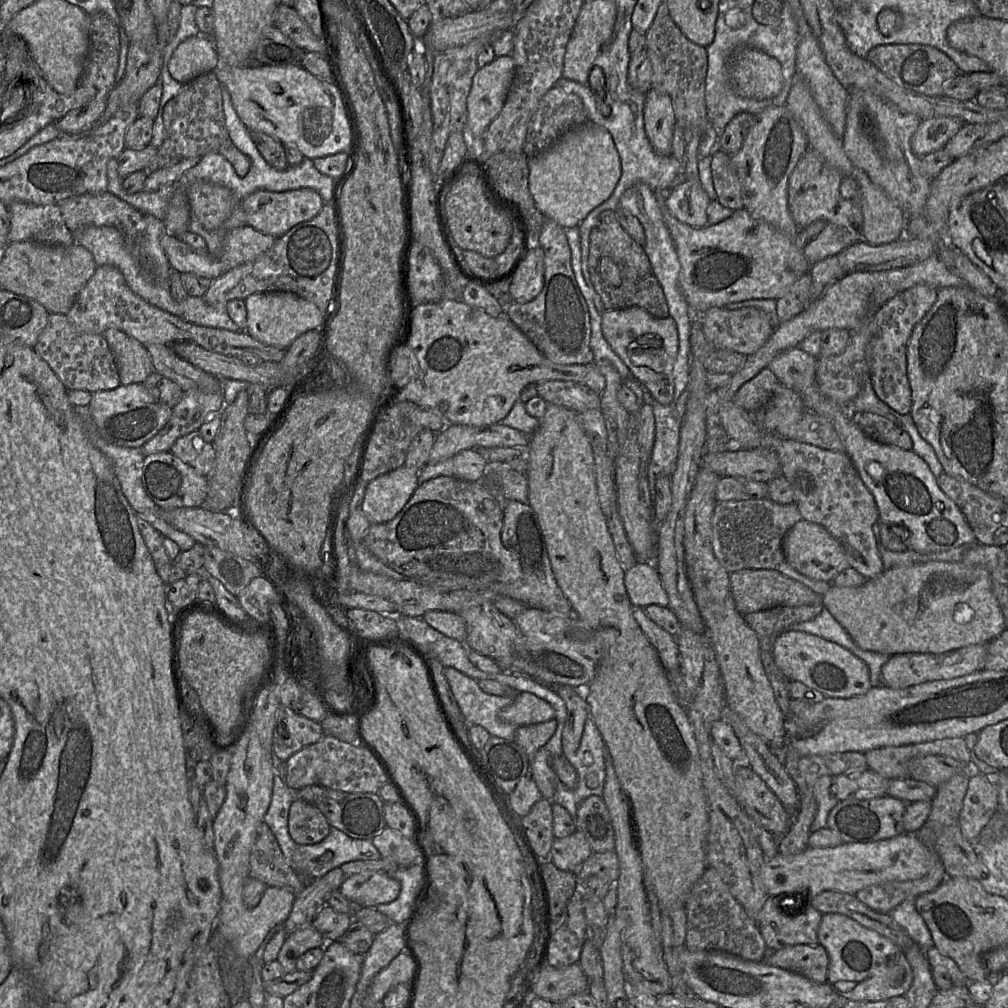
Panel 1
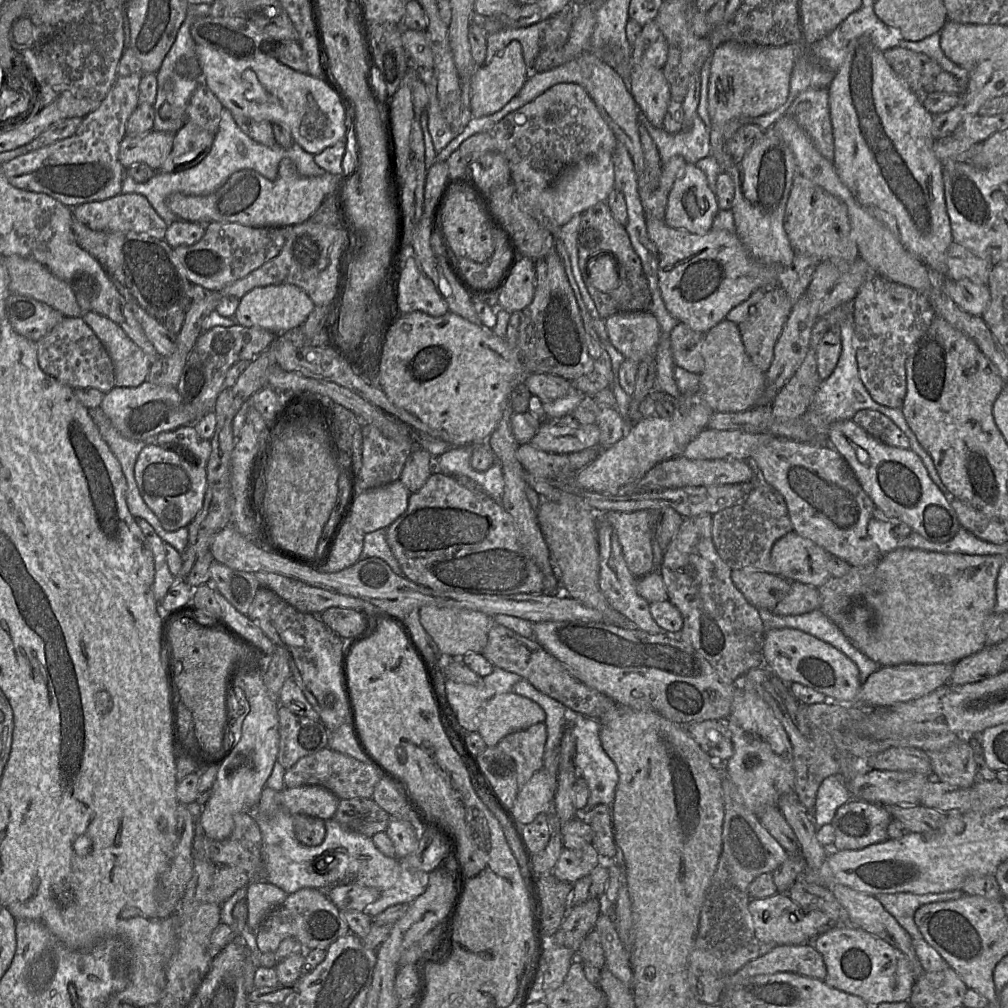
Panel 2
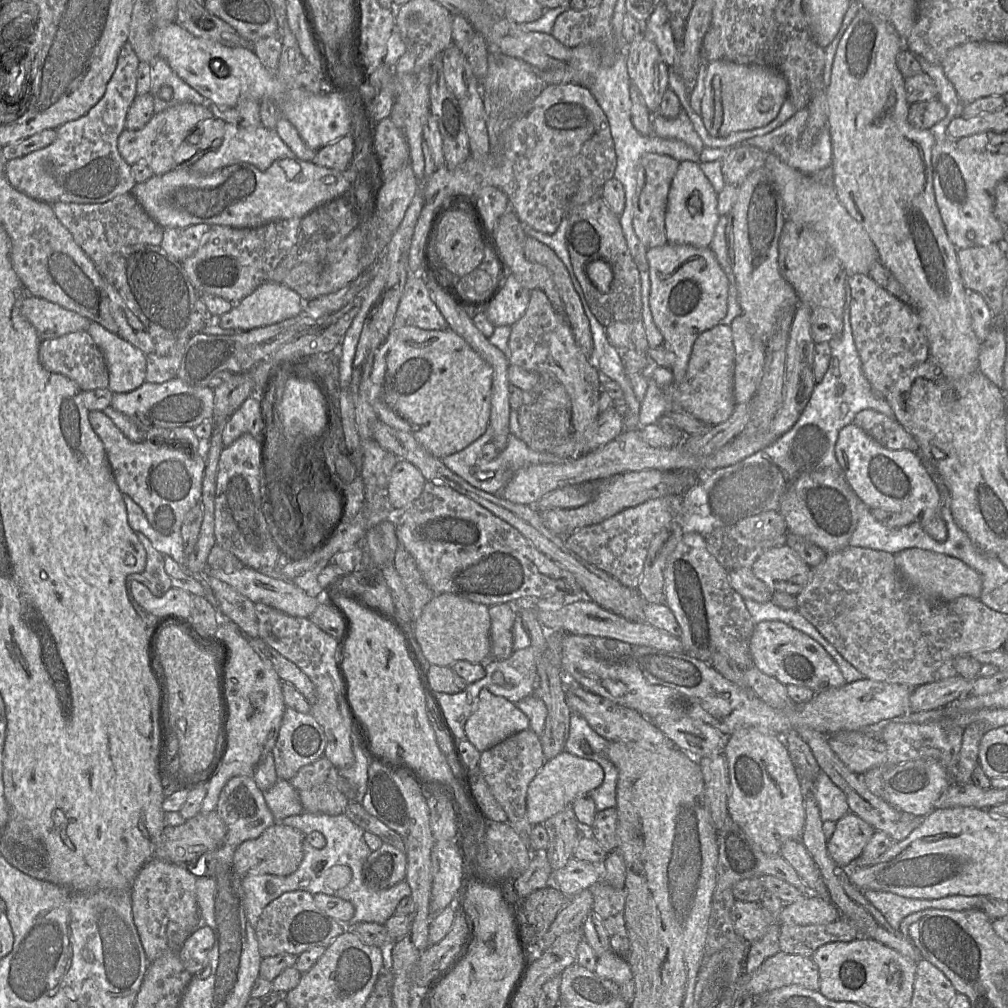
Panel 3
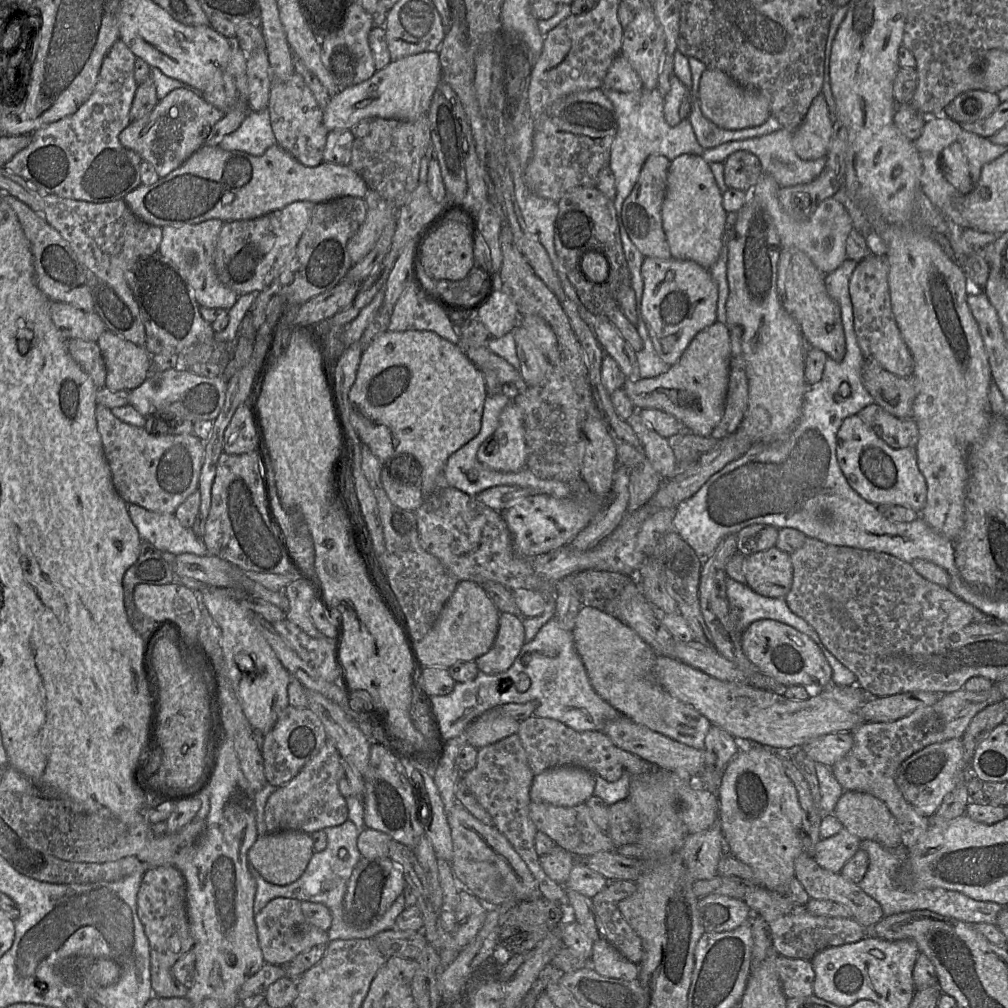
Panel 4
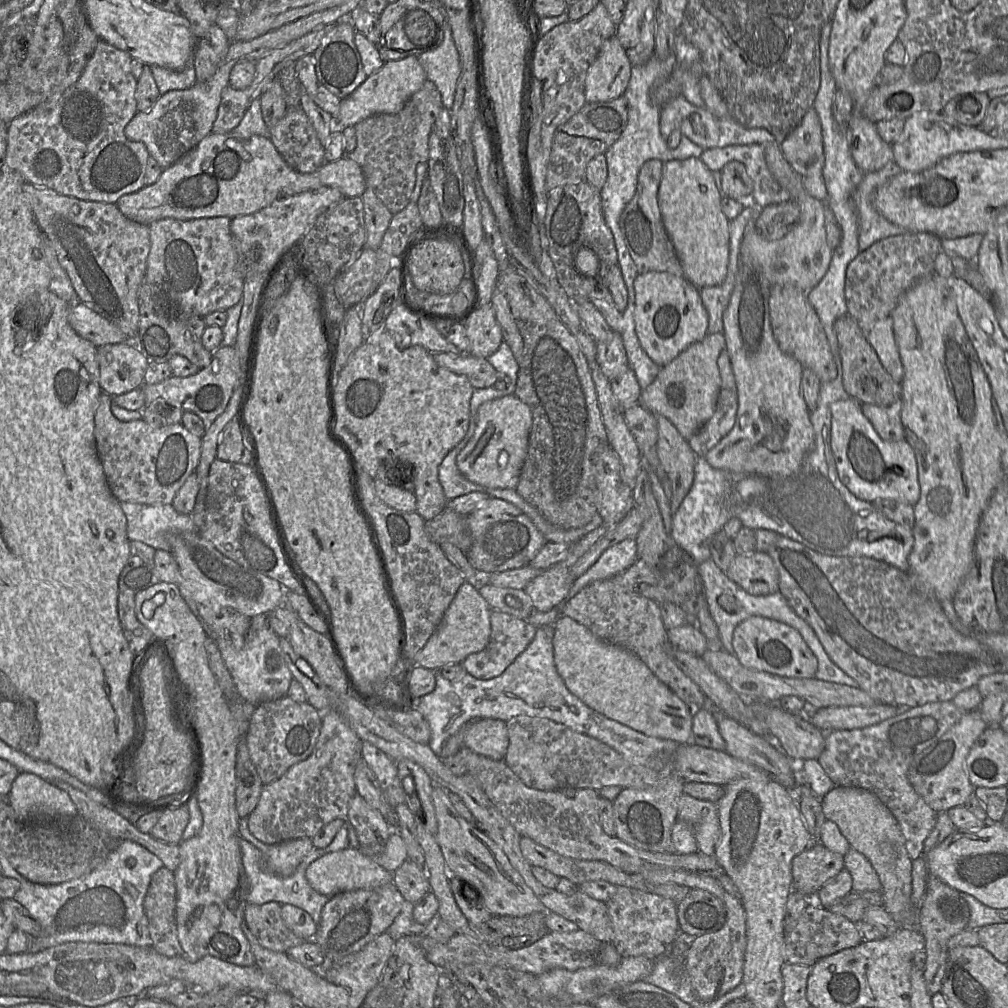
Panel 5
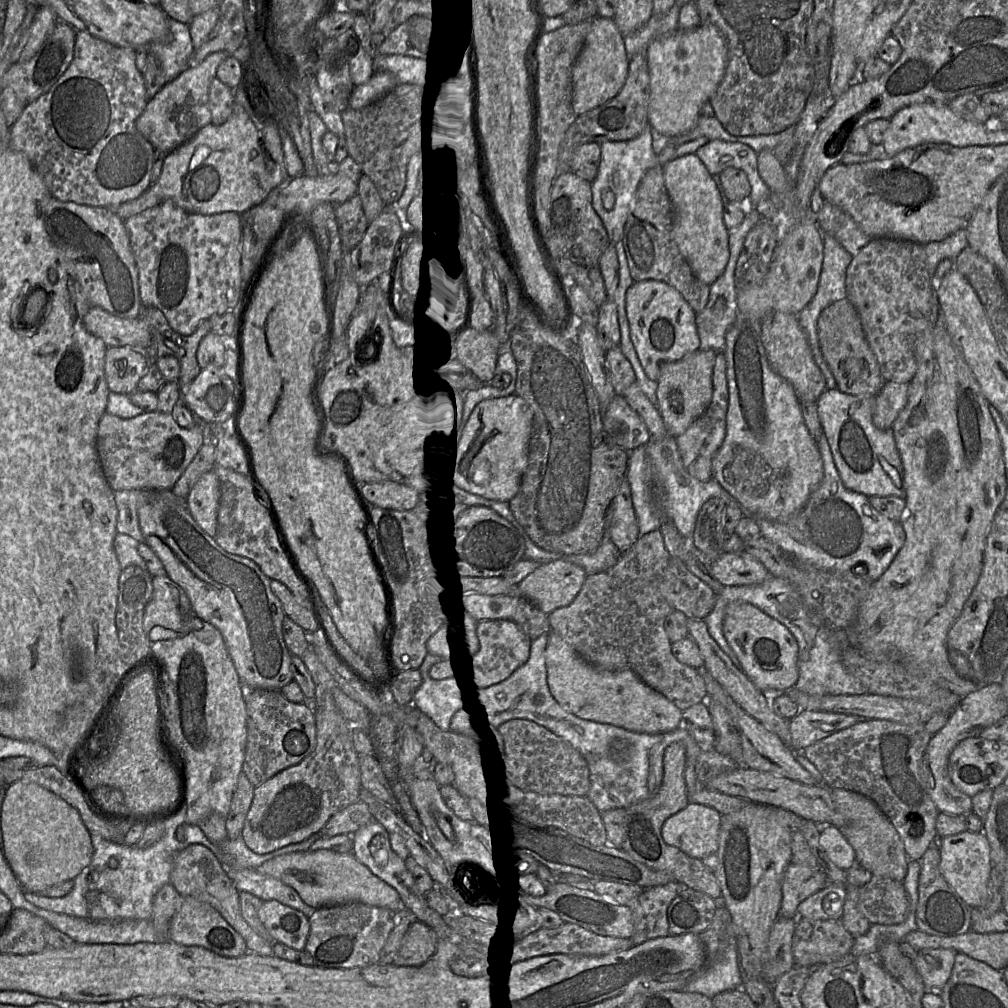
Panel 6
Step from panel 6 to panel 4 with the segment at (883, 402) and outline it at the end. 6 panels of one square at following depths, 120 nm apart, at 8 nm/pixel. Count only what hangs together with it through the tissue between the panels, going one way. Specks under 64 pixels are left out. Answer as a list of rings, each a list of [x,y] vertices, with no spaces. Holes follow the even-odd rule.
[[[877,404],[864,407],[857,415],[891,448],[916,447],[919,432],[912,418],[898,418]]]

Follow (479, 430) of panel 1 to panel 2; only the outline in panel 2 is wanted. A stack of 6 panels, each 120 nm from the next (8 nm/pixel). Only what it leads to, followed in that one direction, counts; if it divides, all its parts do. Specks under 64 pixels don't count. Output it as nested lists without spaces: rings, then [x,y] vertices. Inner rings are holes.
[[[544,419],[538,432],[528,443],[549,453],[569,454],[598,447],[599,440],[600,430],[597,423],[567,426]]]

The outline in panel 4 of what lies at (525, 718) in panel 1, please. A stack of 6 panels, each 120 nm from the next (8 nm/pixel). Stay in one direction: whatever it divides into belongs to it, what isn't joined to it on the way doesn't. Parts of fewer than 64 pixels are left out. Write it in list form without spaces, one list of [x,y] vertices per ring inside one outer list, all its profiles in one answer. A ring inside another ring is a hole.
[[[494,707],[479,715],[466,728],[465,733],[468,743],[473,747],[480,749],[485,746],[494,744],[513,734],[517,734],[520,722],[510,716],[501,713],[500,707]]]

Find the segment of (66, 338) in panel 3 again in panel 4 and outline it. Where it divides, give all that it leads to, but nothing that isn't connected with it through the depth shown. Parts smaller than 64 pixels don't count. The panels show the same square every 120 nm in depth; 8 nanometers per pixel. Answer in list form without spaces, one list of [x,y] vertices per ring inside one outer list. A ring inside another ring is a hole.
[[[70,339],[67,348],[72,359],[89,375],[97,389],[105,386],[106,368],[103,356],[96,342]]]

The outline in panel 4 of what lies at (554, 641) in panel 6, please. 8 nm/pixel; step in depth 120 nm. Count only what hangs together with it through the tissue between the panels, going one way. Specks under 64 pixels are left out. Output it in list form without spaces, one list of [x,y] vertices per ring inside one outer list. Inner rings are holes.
[[[583,605],[576,616],[571,633],[575,649],[585,667],[592,687],[620,715],[686,746],[699,750],[705,749],[705,737],[712,726],[711,722],[691,705],[671,696],[660,685],[655,675],[657,655],[632,628],[601,609]]]

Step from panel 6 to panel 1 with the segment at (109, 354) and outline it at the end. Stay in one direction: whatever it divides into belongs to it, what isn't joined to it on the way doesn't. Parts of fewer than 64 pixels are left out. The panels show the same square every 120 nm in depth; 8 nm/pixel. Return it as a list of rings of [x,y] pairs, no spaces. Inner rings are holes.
[[[116,328],[106,329],[102,336],[113,354],[120,385],[143,383],[152,373],[151,358],[145,346]]]

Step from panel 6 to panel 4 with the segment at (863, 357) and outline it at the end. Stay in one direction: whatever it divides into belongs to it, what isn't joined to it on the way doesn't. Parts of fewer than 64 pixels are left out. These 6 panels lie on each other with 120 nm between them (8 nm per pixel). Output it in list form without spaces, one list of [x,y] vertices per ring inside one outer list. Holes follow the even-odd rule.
[[[866,358],[861,377],[875,404],[898,418],[911,418],[916,397],[915,381],[911,376],[896,376],[875,360]]]

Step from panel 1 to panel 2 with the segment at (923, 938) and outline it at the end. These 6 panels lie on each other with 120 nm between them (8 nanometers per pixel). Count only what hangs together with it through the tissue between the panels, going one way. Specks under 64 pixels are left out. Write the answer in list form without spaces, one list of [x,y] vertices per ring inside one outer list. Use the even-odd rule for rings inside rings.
[[[962,890],[928,894],[898,892],[893,894],[880,894],[877,896],[877,899],[912,938],[923,939],[914,921],[916,910],[920,906],[928,903],[956,900],[964,895],[965,893]]]

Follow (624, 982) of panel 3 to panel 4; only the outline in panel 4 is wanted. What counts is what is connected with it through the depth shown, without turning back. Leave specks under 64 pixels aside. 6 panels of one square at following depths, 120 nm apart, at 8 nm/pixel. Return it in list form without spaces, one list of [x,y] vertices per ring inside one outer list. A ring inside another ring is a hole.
[[[604,937],[593,943],[592,956],[588,966],[599,975],[608,978],[635,981],[640,976],[639,965],[625,958]]]

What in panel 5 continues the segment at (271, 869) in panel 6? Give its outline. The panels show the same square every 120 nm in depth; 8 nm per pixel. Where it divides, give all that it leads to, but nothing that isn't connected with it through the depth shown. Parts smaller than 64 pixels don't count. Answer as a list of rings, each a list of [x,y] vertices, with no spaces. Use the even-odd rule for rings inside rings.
[[[358,848],[341,849],[321,856],[307,867],[305,876],[315,891],[329,897],[357,889],[373,889],[393,882],[391,872],[376,864]]]

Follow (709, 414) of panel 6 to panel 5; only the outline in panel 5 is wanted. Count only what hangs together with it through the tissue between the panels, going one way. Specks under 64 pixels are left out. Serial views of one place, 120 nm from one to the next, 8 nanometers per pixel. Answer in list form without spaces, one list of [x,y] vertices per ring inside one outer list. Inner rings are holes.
[[[726,348],[718,359],[720,392],[713,416],[688,439],[692,450],[705,457],[707,452],[732,430],[738,410],[738,390],[731,360]]]

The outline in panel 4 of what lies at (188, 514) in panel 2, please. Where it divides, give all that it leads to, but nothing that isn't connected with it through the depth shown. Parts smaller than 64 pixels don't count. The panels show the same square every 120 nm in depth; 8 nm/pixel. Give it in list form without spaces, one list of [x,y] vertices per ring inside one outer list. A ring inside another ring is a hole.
[[[96,404],[95,417],[113,485],[127,504],[136,504],[157,513],[174,514],[178,506],[198,489],[204,459],[204,441],[194,433],[151,435],[143,427],[132,426],[117,419],[111,413],[111,409],[101,404]]]

